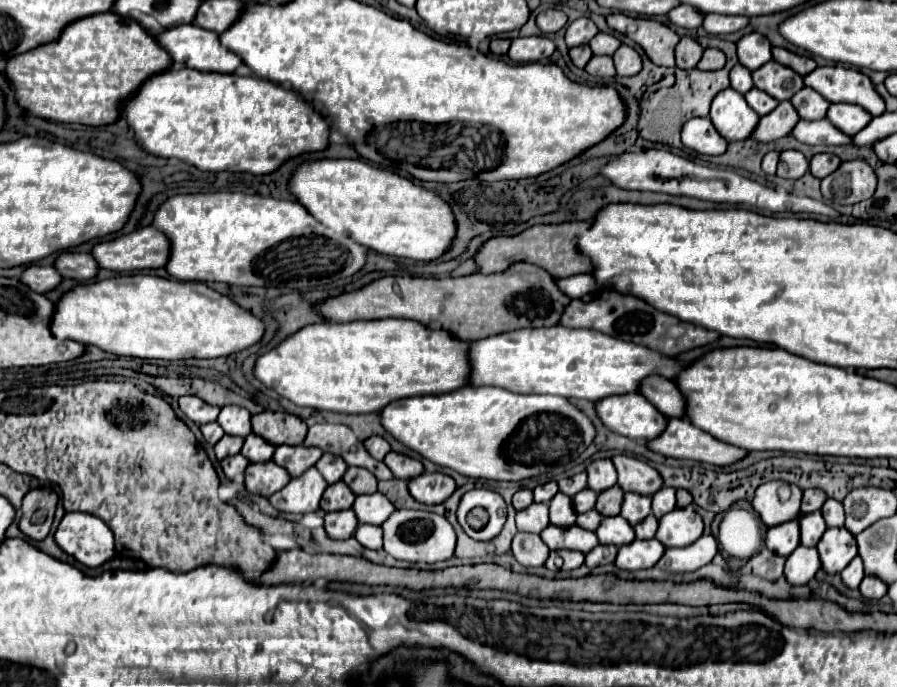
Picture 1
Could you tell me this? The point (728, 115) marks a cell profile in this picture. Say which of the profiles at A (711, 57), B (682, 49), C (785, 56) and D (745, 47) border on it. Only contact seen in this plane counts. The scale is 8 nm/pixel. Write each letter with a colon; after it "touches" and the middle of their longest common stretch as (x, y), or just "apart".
A: apart
B: apart
C: apart
D: apart

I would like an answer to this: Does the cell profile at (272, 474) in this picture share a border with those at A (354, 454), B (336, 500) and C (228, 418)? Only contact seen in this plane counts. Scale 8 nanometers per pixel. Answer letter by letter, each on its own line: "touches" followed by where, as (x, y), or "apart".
A: apart
B: apart
C: apart

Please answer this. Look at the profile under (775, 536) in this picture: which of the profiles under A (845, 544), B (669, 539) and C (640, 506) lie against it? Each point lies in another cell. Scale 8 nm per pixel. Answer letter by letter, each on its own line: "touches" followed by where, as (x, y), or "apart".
A: apart
B: apart
C: apart

